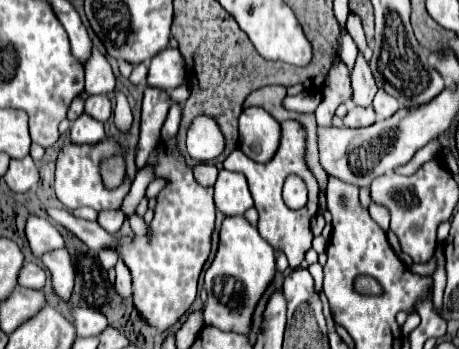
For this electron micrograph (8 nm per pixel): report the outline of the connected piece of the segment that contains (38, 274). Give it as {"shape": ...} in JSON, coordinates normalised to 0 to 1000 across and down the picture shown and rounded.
{"shape":[[[57,751],[39,785],[39,814],[52,819],[52,825],[74,825],[74,831],[87,831],[100,808],[100,779],[70,756],[70,751]]]}

